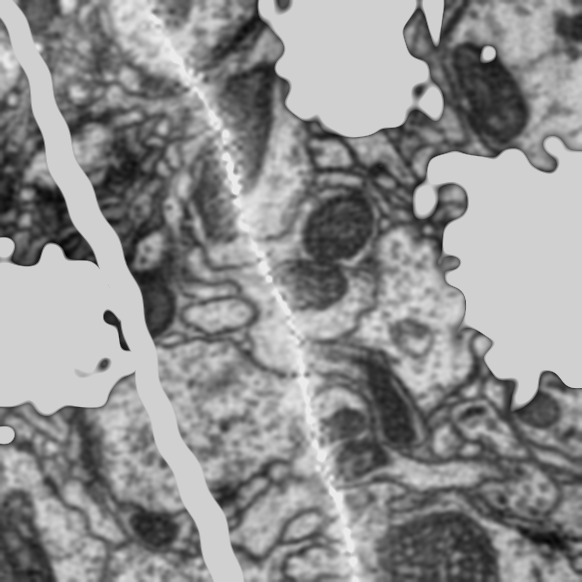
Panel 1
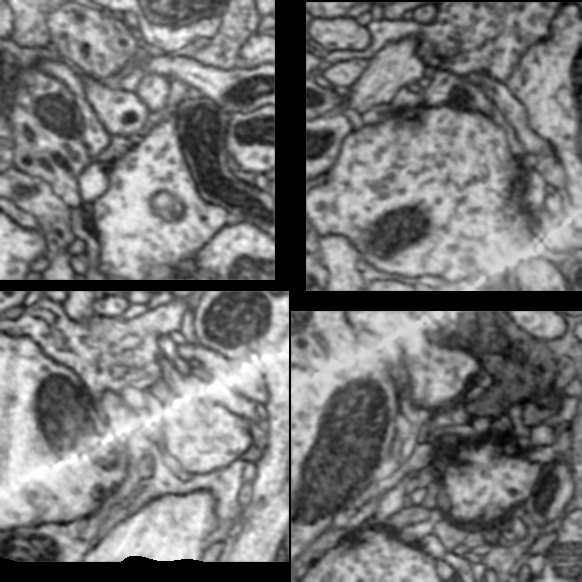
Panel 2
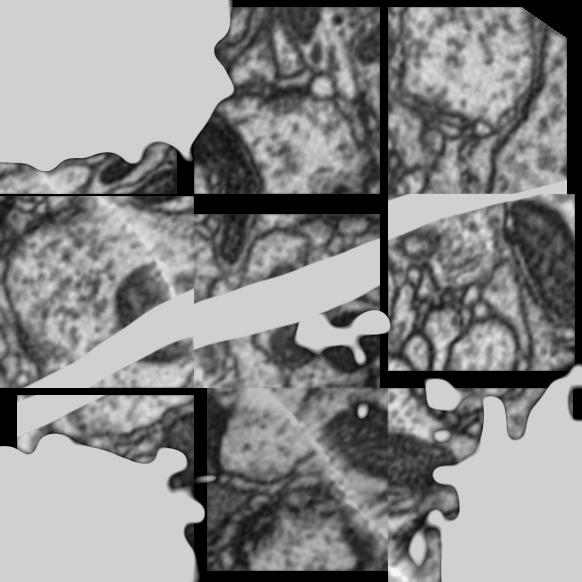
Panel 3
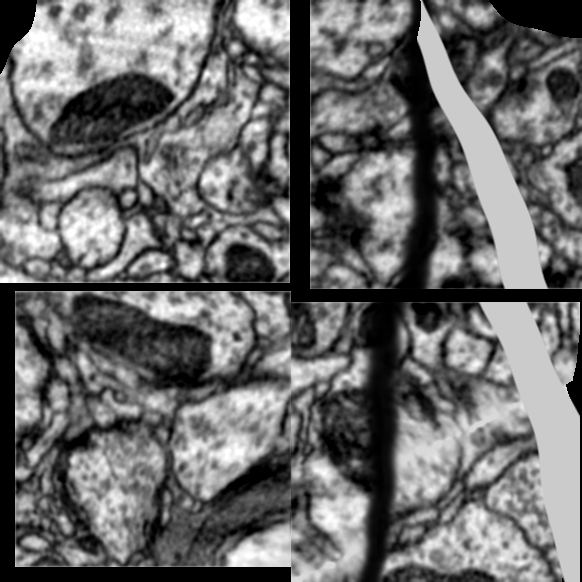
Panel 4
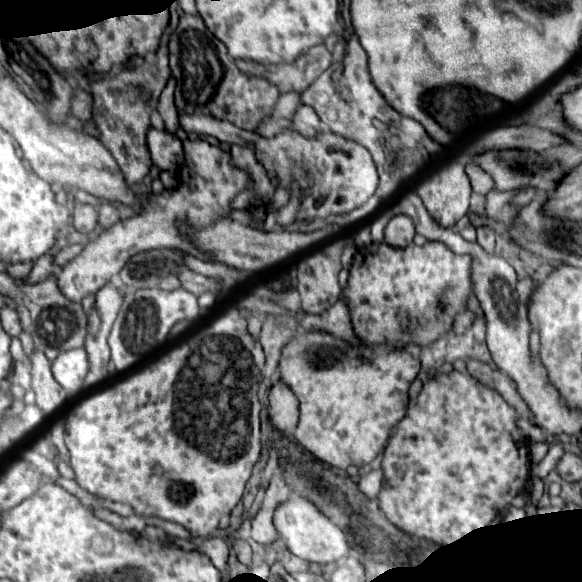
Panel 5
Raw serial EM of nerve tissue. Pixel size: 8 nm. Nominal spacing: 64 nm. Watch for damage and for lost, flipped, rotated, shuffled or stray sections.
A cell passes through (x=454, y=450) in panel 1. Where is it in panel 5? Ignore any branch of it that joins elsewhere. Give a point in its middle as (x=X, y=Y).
(x=84, y=218)

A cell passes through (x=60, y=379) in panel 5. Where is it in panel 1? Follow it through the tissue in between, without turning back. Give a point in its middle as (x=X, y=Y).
(x=307, y=525)

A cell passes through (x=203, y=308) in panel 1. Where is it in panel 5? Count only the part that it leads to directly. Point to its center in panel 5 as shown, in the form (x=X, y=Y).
(x=284, y=412)

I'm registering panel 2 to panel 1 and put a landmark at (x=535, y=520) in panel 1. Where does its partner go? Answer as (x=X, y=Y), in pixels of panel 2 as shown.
(x=77, y=3)

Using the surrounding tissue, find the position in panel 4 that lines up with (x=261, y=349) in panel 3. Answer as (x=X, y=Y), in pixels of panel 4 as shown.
(x=313, y=359)

